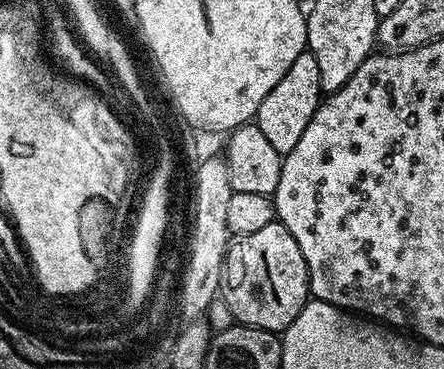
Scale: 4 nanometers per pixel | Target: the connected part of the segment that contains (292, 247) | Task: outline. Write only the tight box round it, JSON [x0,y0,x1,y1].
[219,222,309,332]

